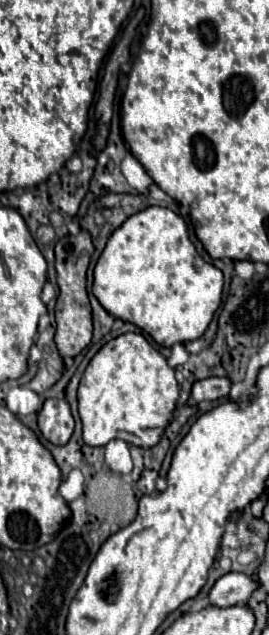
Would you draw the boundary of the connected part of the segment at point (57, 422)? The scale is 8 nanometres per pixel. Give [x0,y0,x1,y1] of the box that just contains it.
[37,399,73,445]

